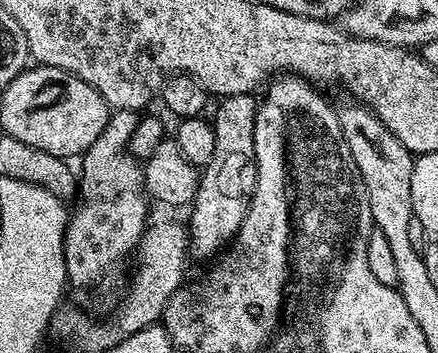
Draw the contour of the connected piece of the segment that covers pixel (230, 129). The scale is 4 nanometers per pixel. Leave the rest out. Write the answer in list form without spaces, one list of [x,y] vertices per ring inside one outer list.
[[[241,93],[231,97],[223,97],[217,102],[218,110],[212,116],[214,134],[216,135],[216,151],[210,162],[201,170],[198,178],[198,190],[189,210],[188,232],[190,235],[189,252],[198,257],[213,258],[219,251],[225,250],[238,234],[240,223],[244,223],[244,215],[250,206],[252,195],[258,182],[258,160],[254,146],[254,116],[259,102],[251,94]]]

